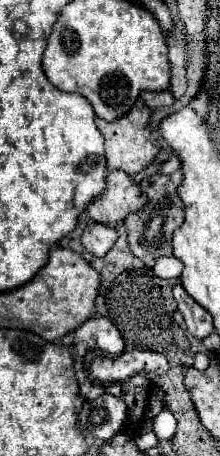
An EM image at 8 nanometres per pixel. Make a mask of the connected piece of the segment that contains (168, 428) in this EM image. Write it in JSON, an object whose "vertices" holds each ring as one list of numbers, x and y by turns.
{"vertices":[[166,408,152,422,154,422,154,432,156,432,158,440,170,440,174,436,174,432,176,432,176,418]]}

